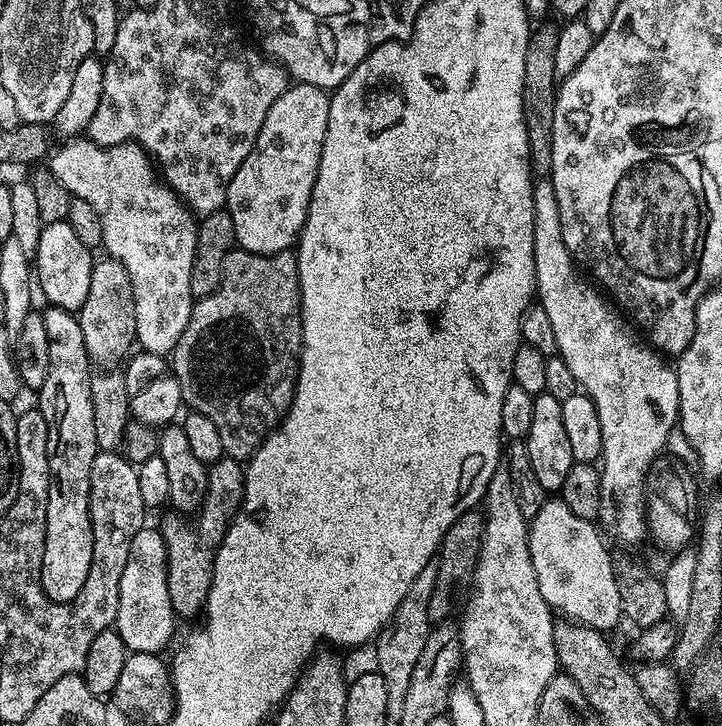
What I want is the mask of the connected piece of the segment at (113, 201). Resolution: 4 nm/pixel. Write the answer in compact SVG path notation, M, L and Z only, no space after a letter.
M72 138L55 152L56 149L50 156L54 178L58 178L58 182L62 182L75 199L90 202L94 210L98 210L98 218L102 222L103 251L108 251L105 253L111 259L122 262L130 278L134 294L136 344L146 352L171 353L184 339L194 303L190 270L194 266L197 221L192 209L164 183L152 157L135 142L101 146L91 138Z

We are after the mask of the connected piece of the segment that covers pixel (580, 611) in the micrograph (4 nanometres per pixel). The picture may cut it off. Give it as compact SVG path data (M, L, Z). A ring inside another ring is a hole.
M559 498L545 499L528 526L530 562L538 574L538 590L553 613L607 633L622 620L619 586L608 565L608 548L593 521L578 518Z

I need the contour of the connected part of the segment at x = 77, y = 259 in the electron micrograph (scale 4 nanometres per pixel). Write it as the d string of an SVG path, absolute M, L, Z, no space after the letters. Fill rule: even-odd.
M67 220L45 224L42 238L38 238L38 250L34 257L34 280L38 285L38 292L48 299L47 303L53 308L64 308L67 312L79 313L80 307L86 302L86 294L90 294L90 274L94 263L93 253L74 234Z

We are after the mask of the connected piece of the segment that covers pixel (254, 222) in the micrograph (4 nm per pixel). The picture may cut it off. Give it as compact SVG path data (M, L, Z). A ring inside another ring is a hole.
M296 82L284 91L282 98L278 98L274 106L270 106L270 114L266 114L266 122L262 122L262 130L246 162L238 166L238 174L234 174L228 187L226 210L230 218L234 218L237 245L247 252L269 256L275 252L289 251L299 241L314 182L318 178L318 162L322 158L322 146L328 125L329 99L329 93L325 89Z

